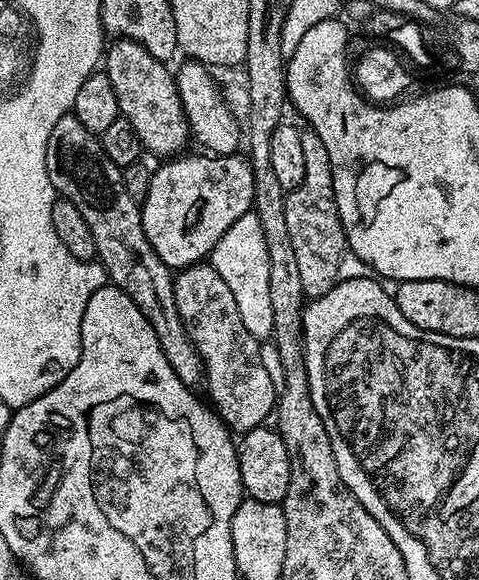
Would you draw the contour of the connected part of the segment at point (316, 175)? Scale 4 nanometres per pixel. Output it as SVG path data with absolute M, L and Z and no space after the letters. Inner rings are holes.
M302 130L300 144L304 151L304 184L289 191L286 195L284 220L288 220L288 236L296 252L296 265L300 268L302 293L307 299L323 298L331 293L340 281L338 273L342 270L342 253L347 253L346 233L336 208L332 164L328 160L328 148L316 132Z

